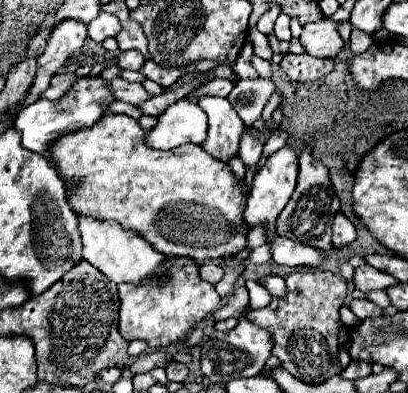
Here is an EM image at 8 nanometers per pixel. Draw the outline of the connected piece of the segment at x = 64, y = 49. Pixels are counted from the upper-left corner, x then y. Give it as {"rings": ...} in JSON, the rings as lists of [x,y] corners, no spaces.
{"rings":[[[67,18],[51,28],[51,34],[47,38],[47,48],[37,58],[37,78],[35,78],[35,84],[31,86],[25,106],[39,98],[39,92],[47,88],[51,76],[59,72],[65,60],[71,54],[75,54],[85,44],[85,40],[87,40],[87,24],[81,20]]]}

